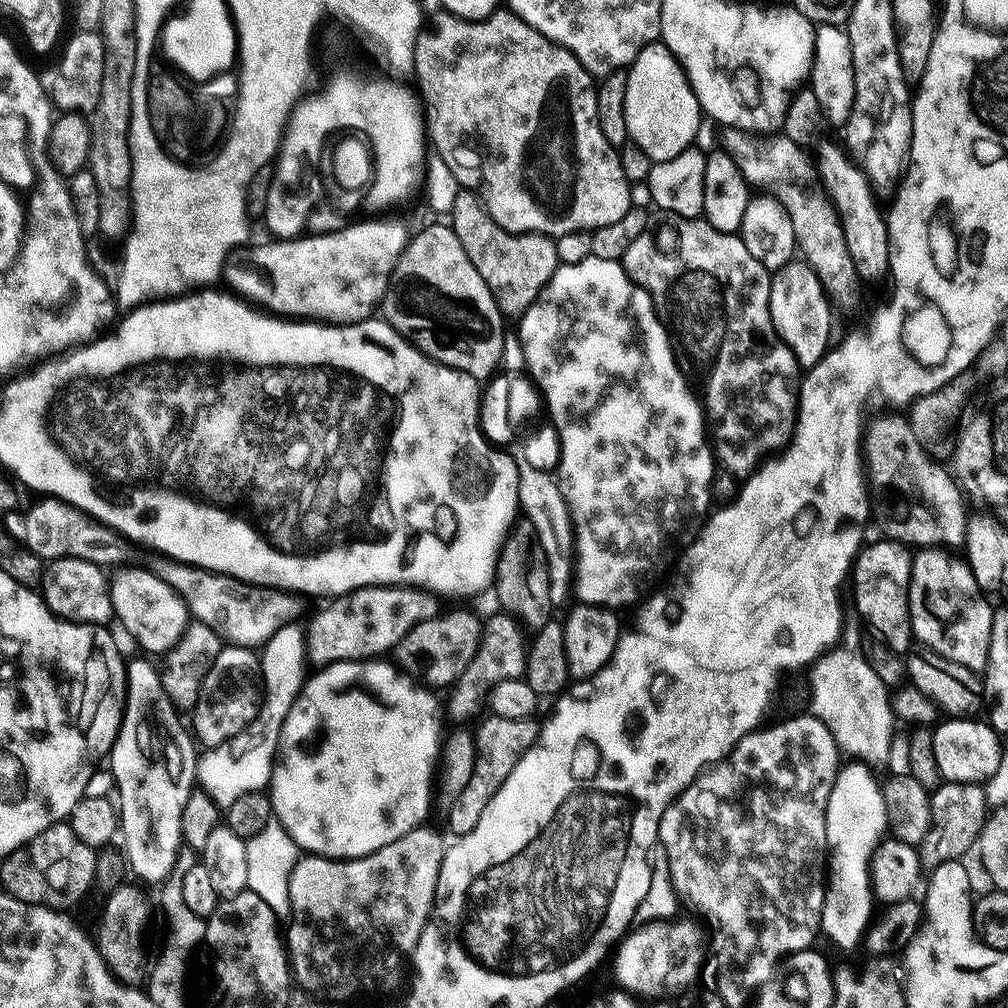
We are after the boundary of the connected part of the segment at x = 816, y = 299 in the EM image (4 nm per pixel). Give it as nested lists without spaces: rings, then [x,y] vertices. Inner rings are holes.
[[[793,258],[772,272],[770,318],[782,342],[790,346],[801,369],[807,370],[814,367],[823,358],[825,352],[829,351],[827,338],[833,317],[834,308],[829,303],[818,274],[803,259]]]

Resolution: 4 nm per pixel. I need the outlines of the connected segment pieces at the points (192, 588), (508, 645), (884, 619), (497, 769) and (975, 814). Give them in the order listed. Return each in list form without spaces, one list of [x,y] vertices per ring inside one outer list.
[[[156,558],[151,571],[161,576],[182,598],[193,621],[210,626],[220,635],[221,641],[232,646],[260,646],[275,634],[283,624],[291,624],[304,604],[295,591],[282,587],[265,586],[228,576],[225,572],[212,572],[183,564],[173,558]]]
[[[499,615],[483,621],[480,645],[476,647],[476,653],[447,693],[448,716],[452,720],[460,720],[456,722],[468,722],[464,720],[472,719],[475,721],[481,715],[479,712],[485,711],[488,695],[491,694],[494,685],[503,680],[518,680],[525,675],[525,633],[515,616]]]
[[[880,538],[877,544],[865,543],[856,553],[850,568],[852,600],[856,603],[855,615],[873,631],[881,634],[892,654],[907,653],[913,647],[912,619],[908,587],[914,579],[913,553],[899,540]]]
[[[495,714],[489,717],[489,720],[481,719],[475,725],[477,728],[474,728],[476,757],[474,758],[474,770],[470,774],[470,782],[466,782],[462,794],[458,794],[458,798],[454,798],[452,805],[446,809],[448,828],[453,832],[451,835],[456,838],[470,834],[470,830],[478,826],[478,818],[482,818],[482,810],[490,806],[490,798],[498,794],[502,782],[510,778],[510,770],[514,770],[521,756],[529,752],[538,740],[538,724],[535,719],[511,720]]]
[[[941,783],[928,801],[931,823],[928,832],[920,839],[918,853],[920,867],[931,870],[947,860],[960,860],[963,852],[973,851],[986,819],[985,789],[979,783]]]

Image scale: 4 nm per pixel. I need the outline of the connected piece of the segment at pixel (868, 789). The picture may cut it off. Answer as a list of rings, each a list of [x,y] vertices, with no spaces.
[[[848,762],[836,773],[836,781],[830,790],[830,798],[824,813],[826,814],[826,838],[830,848],[830,871],[826,876],[824,890],[824,909],[820,915],[820,926],[823,935],[828,935],[836,944],[852,944],[859,932],[863,931],[868,914],[874,905],[874,893],[870,881],[870,859],[876,845],[881,843],[887,827],[887,812],[884,806],[882,784],[875,780],[873,769],[867,764]]]

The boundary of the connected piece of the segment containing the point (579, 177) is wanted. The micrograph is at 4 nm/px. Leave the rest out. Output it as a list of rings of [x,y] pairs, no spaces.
[[[497,10],[485,20],[464,20],[460,16],[454,16],[451,12],[437,11],[432,25],[421,27],[416,36],[416,43],[412,45],[410,63],[416,67],[416,76],[420,79],[428,96],[432,99],[432,121],[427,121],[426,128],[430,133],[430,144],[436,147],[439,159],[454,174],[454,178],[460,183],[461,189],[476,190],[485,210],[508,232],[538,232],[542,236],[557,238],[572,233],[587,233],[593,228],[610,226],[610,222],[618,222],[626,210],[633,207],[631,202],[630,183],[622,170],[620,153],[612,147],[610,142],[602,134],[602,126],[598,122],[598,91],[597,81],[574,58],[570,50],[562,45],[555,44],[550,38],[546,38],[538,30],[534,30],[529,24],[511,10]]]

